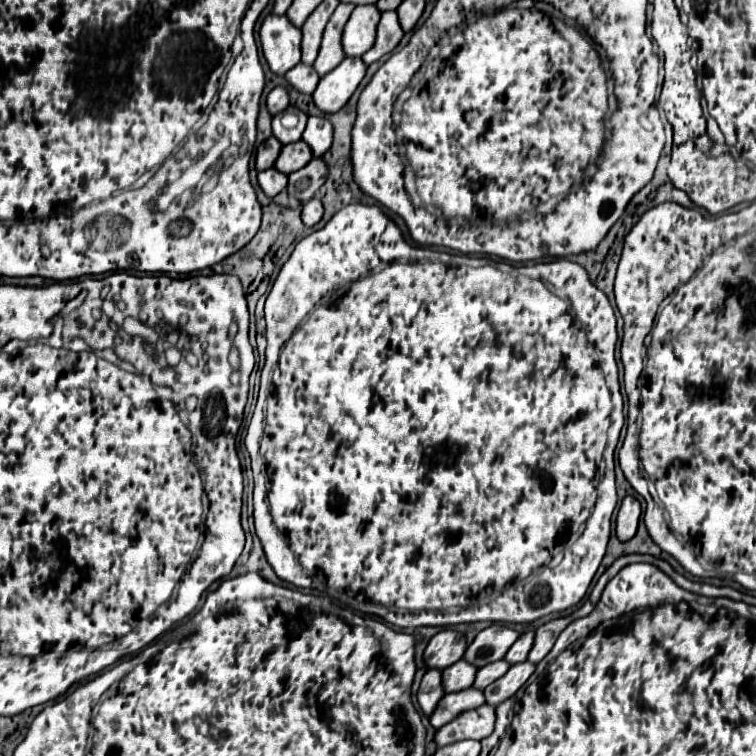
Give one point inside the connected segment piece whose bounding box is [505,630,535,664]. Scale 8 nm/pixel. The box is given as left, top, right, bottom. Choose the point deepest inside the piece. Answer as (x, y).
(518, 652)

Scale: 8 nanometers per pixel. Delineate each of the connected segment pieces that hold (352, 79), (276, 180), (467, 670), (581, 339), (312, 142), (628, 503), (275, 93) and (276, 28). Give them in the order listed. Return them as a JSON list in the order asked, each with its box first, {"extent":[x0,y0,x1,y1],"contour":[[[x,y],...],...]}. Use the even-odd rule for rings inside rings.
[{"extent":[313,56,367,114],"contour":[[[359,56],[345,58],[335,70],[321,78],[317,90],[313,92],[315,106],[327,114],[339,112],[365,78],[365,72],[367,64]]]},{"extent":[259,168,287,198],"contour":[[[275,168],[263,170],[263,172],[259,172],[259,184],[261,184],[263,192],[269,198],[273,198],[273,196],[277,196],[279,192],[283,192],[287,188],[287,174],[277,172]]]},{"extent":[443,660,477,692],"contour":[[[459,660],[453,666],[443,670],[443,688],[445,692],[459,692],[473,686],[477,668],[467,660]]]},{"extent":[245,204,625,628],"contour":[[[347,204],[341,208],[321,230],[303,238],[291,258],[283,264],[269,296],[265,302],[265,322],[267,322],[267,344],[281,346],[279,354],[269,356],[265,368],[271,368],[271,380],[263,382],[263,390],[259,392],[259,406],[253,414],[249,424],[249,434],[245,438],[245,448],[251,456],[251,468],[255,478],[255,492],[253,492],[253,516],[255,516],[255,530],[263,544],[265,556],[273,566],[275,574],[291,582],[299,588],[307,590],[325,590],[333,592],[335,598],[345,602],[357,612],[373,614],[383,618],[385,622],[397,628],[417,628],[417,626],[449,626],[449,624],[469,624],[469,622],[509,622],[509,624],[525,624],[537,618],[563,612],[575,604],[579,604],[605,556],[605,548],[611,534],[611,514],[617,506],[617,490],[614,467],[614,454],[621,429],[625,423],[623,413],[624,400],[620,390],[618,367],[615,361],[615,345],[618,339],[617,319],[607,296],[589,280],[589,274],[583,266],[569,262],[565,258],[558,258],[551,262],[539,262],[533,266],[512,266],[509,263],[497,262],[488,257],[457,256],[457,254],[443,254],[429,248],[415,248],[405,242],[399,226],[377,206],[377,204]],[[267,408],[271,414],[267,414]]]},{"extent":[303,116,333,156],"contour":[[[309,116],[303,140],[307,140],[307,144],[311,146],[313,156],[323,156],[333,144],[333,124],[327,118]]]},{"extent":[615,496,641,542],"contour":[[[625,496],[623,502],[621,502],[617,520],[615,520],[615,526],[617,526],[615,532],[617,532],[617,538],[621,542],[627,542],[627,540],[631,540],[635,536],[637,524],[639,524],[639,516],[641,516],[639,502],[633,496]]]},{"extent":[267,86,289,116],"contour":[[[285,86],[273,88],[269,92],[269,96],[267,96],[267,108],[269,108],[269,112],[275,116],[275,114],[287,110],[287,106],[289,106],[289,92],[287,92],[287,88]]]},{"extent":[259,14,301,76],"contour":[[[269,14],[259,30],[263,56],[269,68],[283,76],[301,62],[301,30],[287,16]]]}]

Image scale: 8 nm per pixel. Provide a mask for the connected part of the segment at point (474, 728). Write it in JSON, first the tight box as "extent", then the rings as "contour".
{"extent":[437,704,495,746],"contour":[[[489,704],[479,706],[477,710],[467,710],[455,720],[437,730],[437,746],[447,746],[459,740],[483,740],[495,728],[495,708]]]}

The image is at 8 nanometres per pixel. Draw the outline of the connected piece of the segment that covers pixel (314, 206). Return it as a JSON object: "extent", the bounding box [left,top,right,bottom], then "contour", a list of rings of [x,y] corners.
{"extent":[301,198,323,226],"contour":[[[311,198],[305,206],[303,206],[303,214],[301,214],[301,218],[303,218],[303,224],[305,226],[315,226],[321,218],[323,218],[323,204],[321,204],[321,200],[319,198]]]}

